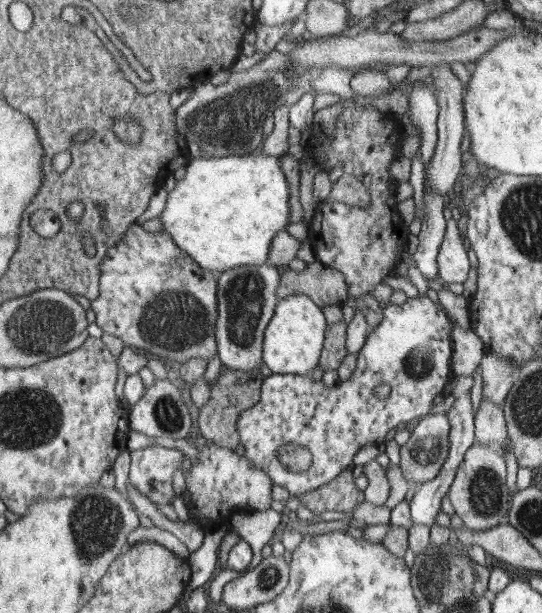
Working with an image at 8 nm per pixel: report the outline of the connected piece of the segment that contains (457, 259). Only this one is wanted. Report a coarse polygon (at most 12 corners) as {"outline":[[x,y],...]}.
{"outline":[[453,217],[437,255],[439,282],[464,283],[471,268]]}

